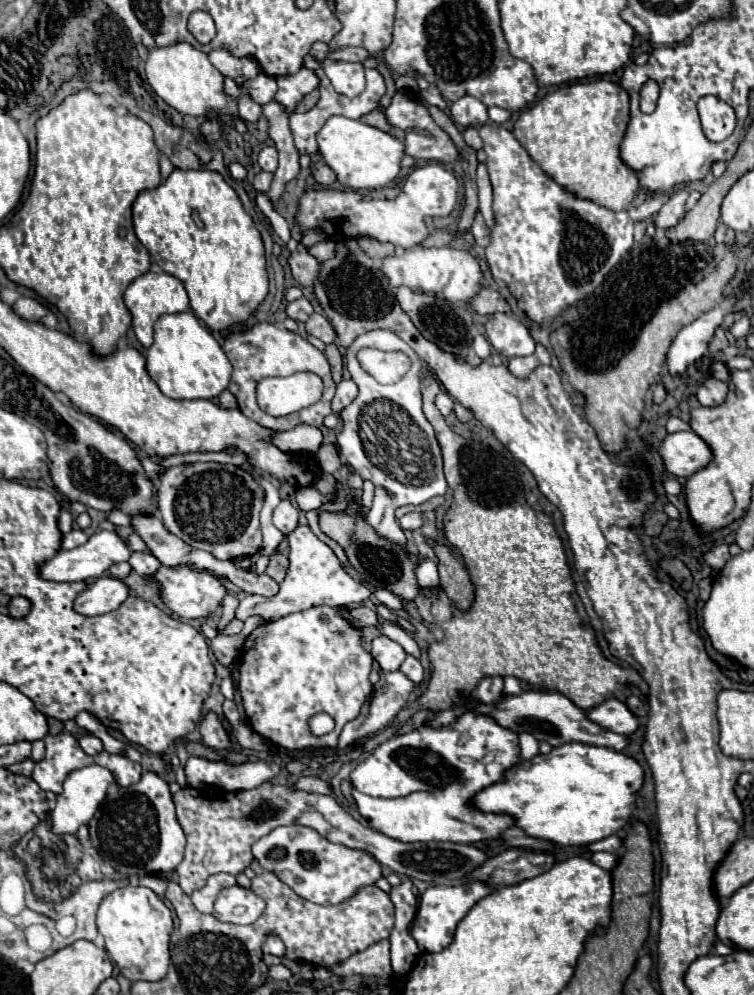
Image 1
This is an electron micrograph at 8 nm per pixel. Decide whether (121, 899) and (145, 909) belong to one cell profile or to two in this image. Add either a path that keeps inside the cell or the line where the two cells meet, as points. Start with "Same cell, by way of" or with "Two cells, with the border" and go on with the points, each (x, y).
Same cell, by way of (132, 916)

